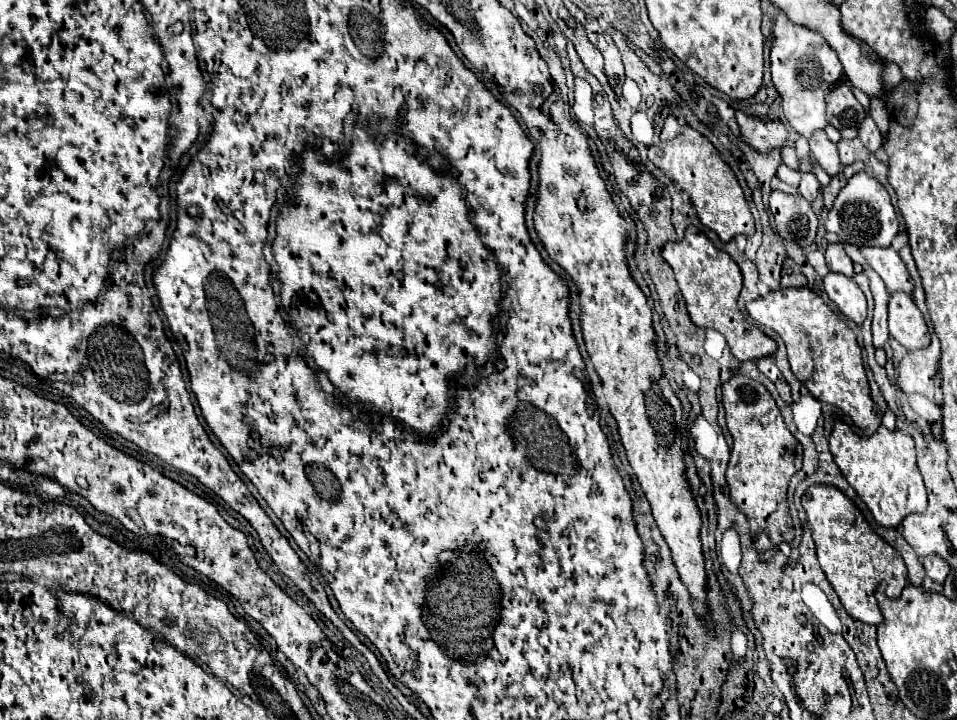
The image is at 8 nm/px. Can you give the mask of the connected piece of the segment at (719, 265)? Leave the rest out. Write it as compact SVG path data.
M695 226L687 228L681 242L669 242L661 248L661 258L673 268L691 322L697 328L713 328L721 332L737 360L759 360L763 356L771 356L777 350L777 342L765 336L757 326L749 324L737 308L737 296L743 286L739 266L727 252L717 250L701 230Z

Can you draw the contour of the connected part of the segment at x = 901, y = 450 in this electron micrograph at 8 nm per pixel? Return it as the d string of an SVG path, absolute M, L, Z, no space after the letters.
M837 420L829 436L829 450L845 480L867 504L877 524L885 528L897 528L907 514L923 512L927 508L927 492L923 476L917 468L915 442L909 434L879 426L873 436L861 438L851 430L849 424Z

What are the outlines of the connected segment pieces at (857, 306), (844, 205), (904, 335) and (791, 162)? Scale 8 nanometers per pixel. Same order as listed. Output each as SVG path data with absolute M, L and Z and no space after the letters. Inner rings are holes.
M829 272L823 278L823 288L825 288L829 300L833 300L833 304L849 320L853 320L855 324L863 324L863 320L867 318L867 302L865 302L865 294L853 282L853 278Z
M857 172L847 180L847 186L835 198L833 208L827 214L825 228L835 232L841 242L849 242L857 248L861 246L891 246L891 240L899 232L899 222L891 206L891 196L883 184L879 184L867 172Z
M893 292L889 296L889 334L907 350L923 348L929 344L927 326L923 314L905 292Z
M785 146L781 149L782 162L788 167L799 170L799 163L796 156L796 150L794 147Z

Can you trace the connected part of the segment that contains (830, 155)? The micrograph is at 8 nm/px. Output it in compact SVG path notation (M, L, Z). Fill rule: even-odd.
M823 130L815 132L811 138L809 138L809 146L811 146L811 154L815 156L817 164L829 174L829 176L835 176L841 172L843 164L839 160L839 154L837 154L837 146L825 136Z

